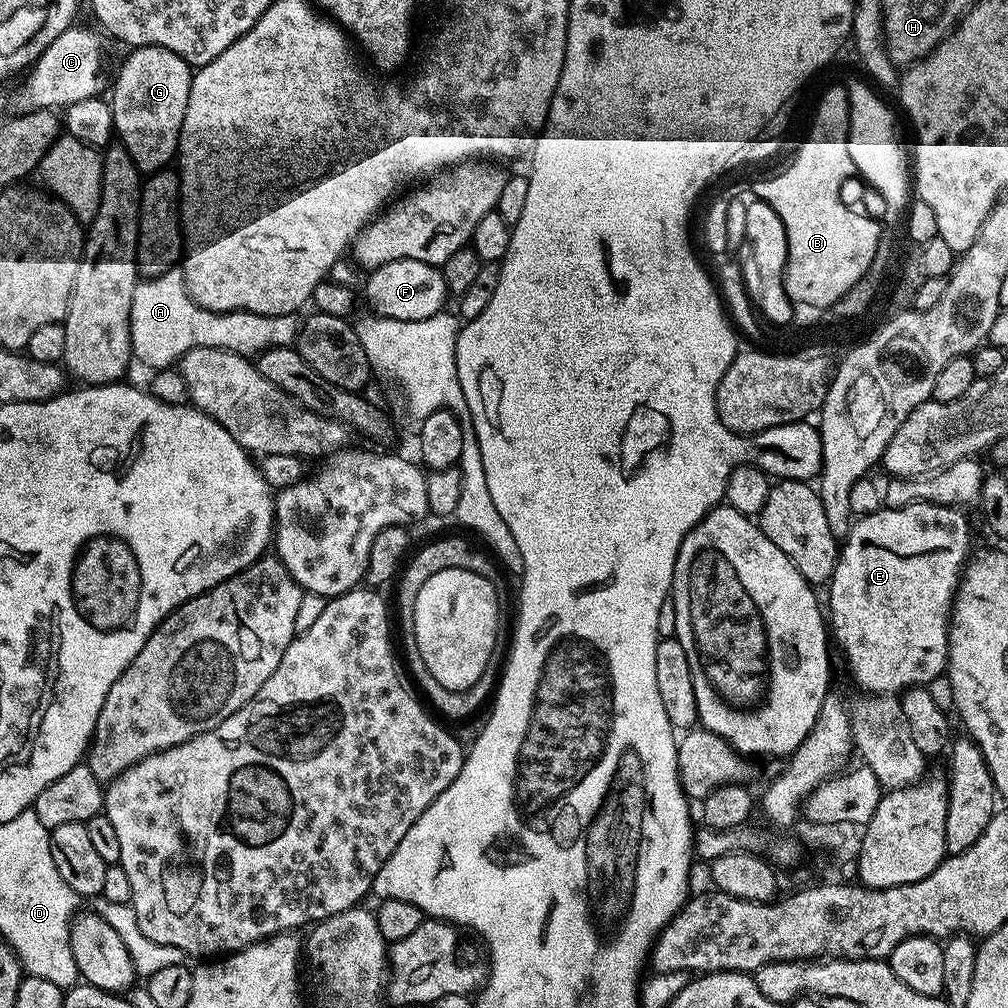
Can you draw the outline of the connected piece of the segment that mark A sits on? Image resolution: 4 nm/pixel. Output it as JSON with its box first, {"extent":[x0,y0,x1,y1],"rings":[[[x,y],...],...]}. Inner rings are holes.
{"extent":[130,267,298,370],"rings":[[[179,267],[171,268],[158,278],[144,278],[134,290],[134,298],[130,302],[130,338],[132,339],[132,355],[137,361],[148,367],[148,370],[173,367],[180,357],[192,348],[221,348],[227,352],[237,352],[240,356],[255,357],[268,348],[286,348],[295,341],[298,331],[298,320],[291,316],[267,316],[253,312],[211,312],[198,306],[190,298],[184,285],[184,274]]]}

